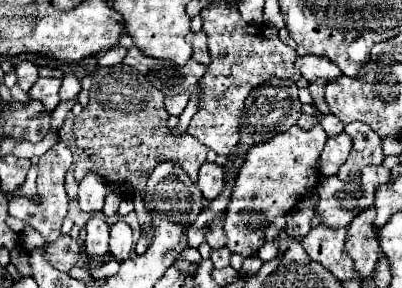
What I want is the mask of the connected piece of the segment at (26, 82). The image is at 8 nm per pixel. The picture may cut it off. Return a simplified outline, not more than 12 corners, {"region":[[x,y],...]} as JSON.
{"region":[[30,61],[16,67],[16,83],[30,91],[38,79],[38,69]]}

